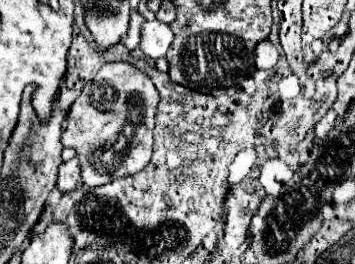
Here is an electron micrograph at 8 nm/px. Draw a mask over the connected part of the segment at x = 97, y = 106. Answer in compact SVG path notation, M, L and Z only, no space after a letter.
M104 63L68 111L64 147L72 147L82 167L82 181L100 187L142 171L152 157L152 129L160 95L152 79L132 63Z

